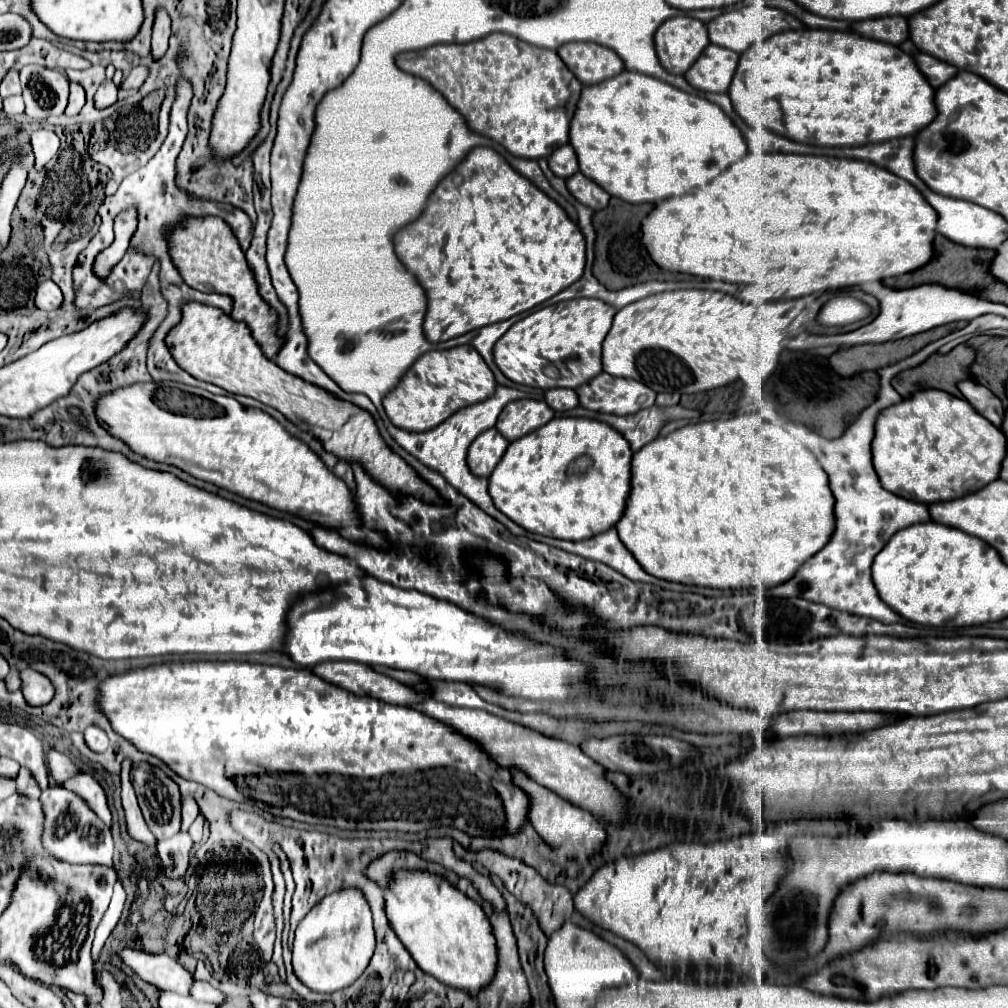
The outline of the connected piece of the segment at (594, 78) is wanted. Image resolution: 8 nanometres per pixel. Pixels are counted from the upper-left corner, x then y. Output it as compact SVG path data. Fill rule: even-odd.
M567 42L557 48L557 54L581 84L603 82L625 68L613 50L593 42Z

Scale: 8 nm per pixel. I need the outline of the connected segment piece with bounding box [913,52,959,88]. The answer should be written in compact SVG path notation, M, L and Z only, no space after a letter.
M917 52L913 56L917 68L923 72L923 76L927 78L927 82L933 86L933 88L939 88L943 86L949 78L953 78L959 70L947 62L941 62L929 54L923 54L923 52Z

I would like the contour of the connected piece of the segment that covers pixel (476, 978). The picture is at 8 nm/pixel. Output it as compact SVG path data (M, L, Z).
M393 870L385 892L385 914L423 972L473 996L491 982L497 968L497 946L489 918L475 900L467 898L443 876L427 870Z

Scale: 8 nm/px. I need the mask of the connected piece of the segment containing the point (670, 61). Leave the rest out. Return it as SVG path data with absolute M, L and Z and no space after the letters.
M691 16L669 18L655 32L659 62L671 74L685 74L707 44L707 26Z

